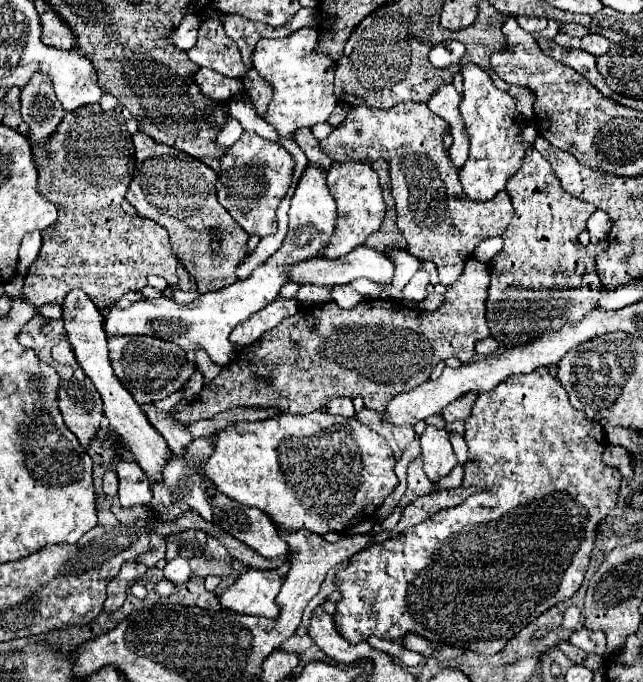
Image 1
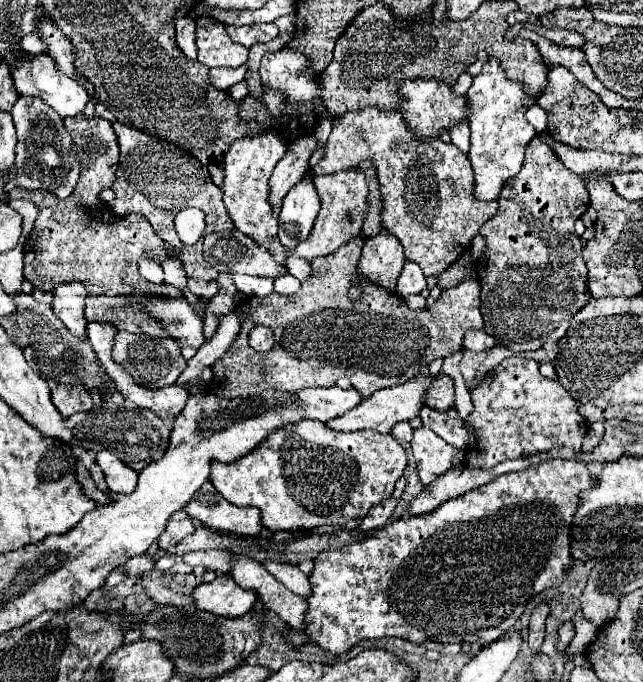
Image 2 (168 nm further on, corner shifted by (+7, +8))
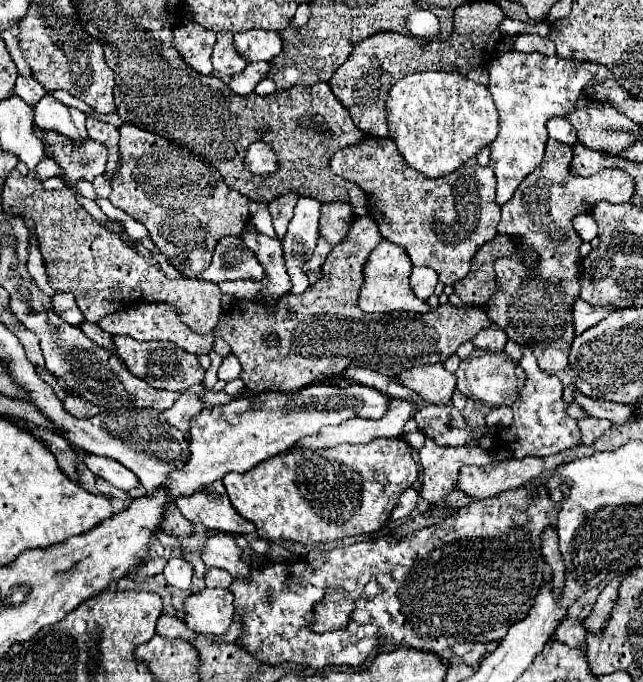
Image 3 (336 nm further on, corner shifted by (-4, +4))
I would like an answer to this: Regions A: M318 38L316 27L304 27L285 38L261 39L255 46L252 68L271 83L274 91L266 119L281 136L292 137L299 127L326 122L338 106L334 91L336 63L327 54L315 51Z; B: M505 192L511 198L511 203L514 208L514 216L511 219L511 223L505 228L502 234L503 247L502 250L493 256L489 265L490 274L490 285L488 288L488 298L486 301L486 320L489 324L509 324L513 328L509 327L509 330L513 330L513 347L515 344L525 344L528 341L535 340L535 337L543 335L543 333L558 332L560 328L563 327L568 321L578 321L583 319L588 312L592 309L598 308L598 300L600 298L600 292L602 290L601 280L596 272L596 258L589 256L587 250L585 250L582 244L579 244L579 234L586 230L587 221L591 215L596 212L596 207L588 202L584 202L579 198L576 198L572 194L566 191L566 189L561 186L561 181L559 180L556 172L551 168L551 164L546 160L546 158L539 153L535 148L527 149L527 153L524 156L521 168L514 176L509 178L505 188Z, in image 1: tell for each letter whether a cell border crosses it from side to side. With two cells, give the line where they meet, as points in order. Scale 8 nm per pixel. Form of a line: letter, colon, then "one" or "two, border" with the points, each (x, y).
A: one
B: one

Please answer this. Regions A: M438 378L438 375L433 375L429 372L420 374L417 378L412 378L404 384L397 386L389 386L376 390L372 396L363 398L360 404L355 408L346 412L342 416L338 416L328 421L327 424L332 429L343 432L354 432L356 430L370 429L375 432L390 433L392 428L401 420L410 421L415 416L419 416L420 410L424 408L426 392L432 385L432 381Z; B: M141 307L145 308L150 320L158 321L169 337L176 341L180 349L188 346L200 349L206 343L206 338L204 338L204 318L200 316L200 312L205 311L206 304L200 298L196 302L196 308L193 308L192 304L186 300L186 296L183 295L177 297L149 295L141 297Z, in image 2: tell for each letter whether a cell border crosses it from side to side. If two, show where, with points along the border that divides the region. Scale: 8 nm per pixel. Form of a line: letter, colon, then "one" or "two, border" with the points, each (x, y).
A: one
B: one

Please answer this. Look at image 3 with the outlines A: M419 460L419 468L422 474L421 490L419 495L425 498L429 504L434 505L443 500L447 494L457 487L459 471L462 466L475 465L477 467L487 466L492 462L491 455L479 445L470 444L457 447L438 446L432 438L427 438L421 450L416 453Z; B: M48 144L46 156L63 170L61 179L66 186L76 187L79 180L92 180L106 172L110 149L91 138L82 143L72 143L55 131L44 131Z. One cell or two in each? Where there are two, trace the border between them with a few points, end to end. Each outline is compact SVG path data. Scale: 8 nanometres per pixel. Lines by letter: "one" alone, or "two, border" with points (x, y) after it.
A: one
B: one

